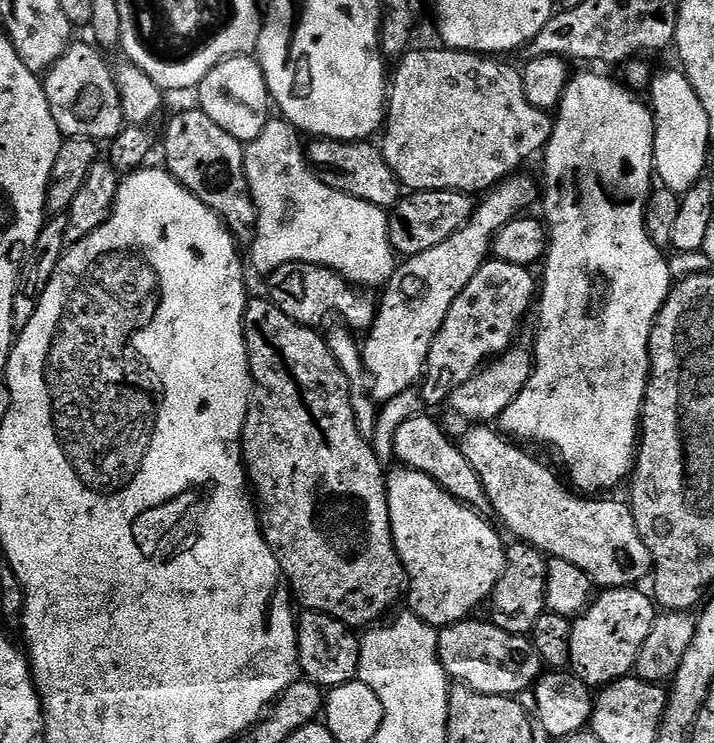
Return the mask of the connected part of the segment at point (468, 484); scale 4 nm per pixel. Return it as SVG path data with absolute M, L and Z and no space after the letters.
M408 416L396 428L392 436L392 452L397 456L399 463L406 468L413 468L438 482L454 498L458 498L463 504L468 504L475 512L481 514L489 511L486 490L474 474L470 462L462 454L459 443L452 440L444 433L444 428L432 416Z

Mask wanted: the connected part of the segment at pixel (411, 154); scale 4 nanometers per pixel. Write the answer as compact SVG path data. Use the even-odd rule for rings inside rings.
M439 46L440 48L413 47L399 57L400 65L396 68L396 77L390 80L390 95L386 100L386 123L382 128L382 151L390 170L400 180L405 189L414 192L466 192L469 194L487 193L496 187L502 180L508 179L517 171L516 168L523 160L528 160L532 155L539 153L548 143L548 135L552 130L553 119L542 108L530 106L530 102L524 94L524 84L519 71L516 72L508 64L499 64L499 59L489 58L484 54L474 52L458 52L455 48Z

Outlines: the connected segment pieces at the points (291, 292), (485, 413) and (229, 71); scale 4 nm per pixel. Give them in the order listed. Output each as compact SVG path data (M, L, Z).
M290 262L278 266L267 280L267 299L271 300L278 310L282 310L282 314L299 324L320 326L327 316L336 315L341 316L344 319L341 321L353 330L367 330L376 321L377 297L371 291L349 284L343 276L329 268L317 264Z
M513 346L501 356L488 361L479 372L473 374L469 380L462 382L448 397L447 407L452 407L452 412L468 426L478 424L491 425L499 421L501 414L518 398L518 394L526 386L532 373L534 352L531 347L519 348Z
M251 55L228 57L216 64L201 84L197 85L199 109L212 122L243 144L254 141L270 119L271 97L265 84L264 71Z

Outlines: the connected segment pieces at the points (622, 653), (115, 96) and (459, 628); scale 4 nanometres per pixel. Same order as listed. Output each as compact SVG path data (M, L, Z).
M636 586L603 589L592 603L571 621L570 658L568 659L570 671L593 690L606 684L613 684L615 680L622 679L635 669L636 659L642 650L642 642L646 640L646 634L650 634L650 626L658 615L653 597L647 591L644 593L639 592L640 590Z
M69 44L51 68L43 73L44 94L61 137L111 142L126 127L120 91L113 69L108 68L100 57L101 49L88 44Z
M476 619L460 620L456 624L448 624L439 629L438 651L440 651L440 661L449 677L457 685L472 688L475 692L481 692L482 694L516 698L521 695L519 692L525 691L524 693L527 693L542 675L540 655L534 650L531 639L528 636L510 634L506 630L494 626L487 619Z

